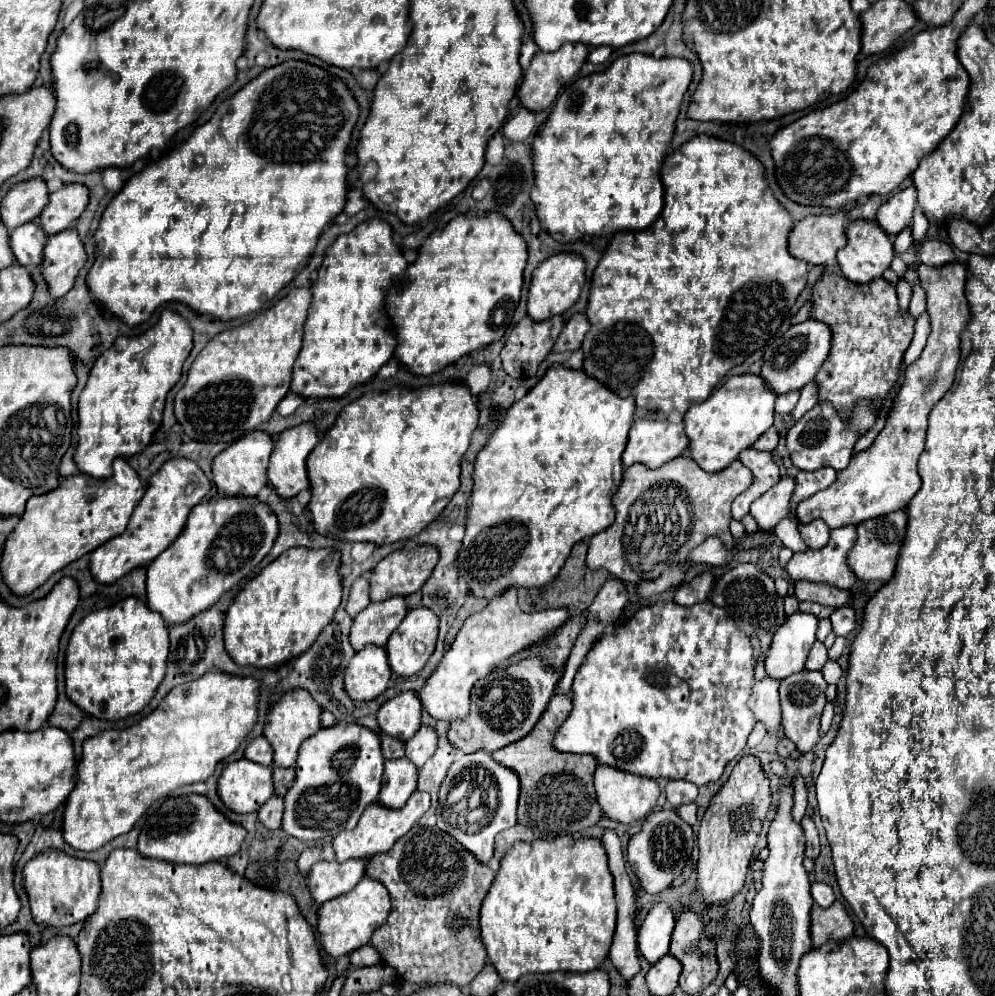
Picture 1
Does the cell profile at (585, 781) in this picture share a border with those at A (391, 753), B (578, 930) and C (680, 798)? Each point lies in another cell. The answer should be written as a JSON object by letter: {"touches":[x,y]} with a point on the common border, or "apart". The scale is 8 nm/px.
{"A":"apart","B":{"touches":[554,836]},"C":"apart"}

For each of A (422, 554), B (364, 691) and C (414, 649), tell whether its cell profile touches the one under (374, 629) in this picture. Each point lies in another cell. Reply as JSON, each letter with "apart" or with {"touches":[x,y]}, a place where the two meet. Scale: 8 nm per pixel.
{"A":{"touches":[388,598]},"B":{"touches":[371,644]},"C":{"touches":[396,628]}}

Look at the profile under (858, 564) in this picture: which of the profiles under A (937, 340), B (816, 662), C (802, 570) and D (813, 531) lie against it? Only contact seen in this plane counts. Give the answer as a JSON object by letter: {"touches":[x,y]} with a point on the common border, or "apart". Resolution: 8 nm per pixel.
{"A":{"touches":[880,515]},"B":"apart","C":{"touches":[848,552]},"D":"apart"}

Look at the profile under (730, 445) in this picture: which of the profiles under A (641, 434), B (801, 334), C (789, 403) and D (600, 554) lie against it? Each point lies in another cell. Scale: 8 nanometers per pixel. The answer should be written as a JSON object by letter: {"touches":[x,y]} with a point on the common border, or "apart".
{"A":{"touches":[686,435]},"B":{"touches":[766,385]},"C":{"touches":[774,405]},"D":{"touches":[705,469]}}

